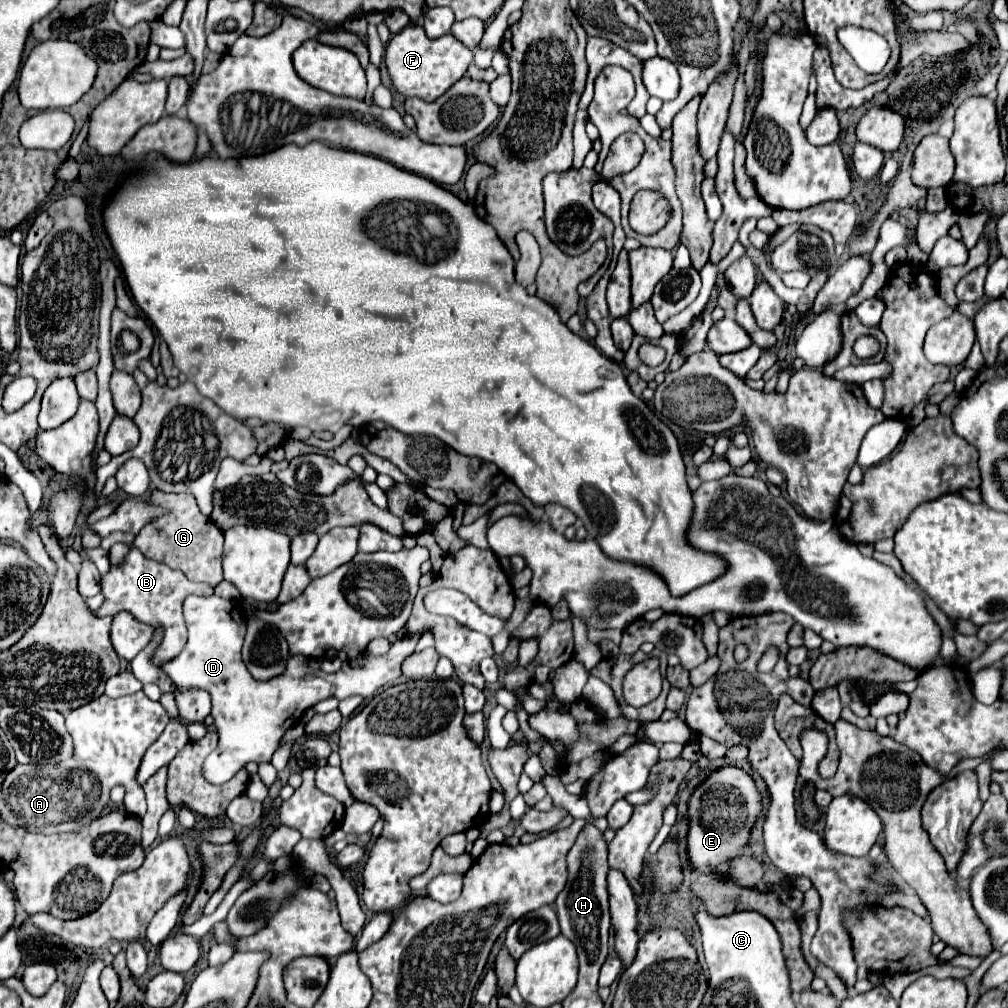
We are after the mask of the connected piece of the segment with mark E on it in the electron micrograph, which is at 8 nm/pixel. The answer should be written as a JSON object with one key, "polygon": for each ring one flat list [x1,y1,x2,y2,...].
{"polygon":[[724,766,710,774,710,778,694,790,688,806,688,852,692,866,716,868,718,864,724,864,730,858,744,854,750,830,760,816,760,810,760,792,754,780,744,770,736,766]]}

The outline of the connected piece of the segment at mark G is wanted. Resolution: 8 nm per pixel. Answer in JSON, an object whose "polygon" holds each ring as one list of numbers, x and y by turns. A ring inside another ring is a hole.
{"polygon":[[154,490,150,496,152,504,164,506,170,514,146,524,138,534,134,546,146,556,156,562,164,562,170,568,182,570,192,582,206,582,216,586,222,582,222,544,224,536,222,530,206,516,202,516,196,498,192,494,166,494]]}

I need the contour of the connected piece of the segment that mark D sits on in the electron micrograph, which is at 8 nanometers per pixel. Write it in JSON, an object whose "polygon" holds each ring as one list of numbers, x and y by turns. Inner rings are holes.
{"polygon":[[188,596,184,600,184,622,186,622,186,628,188,628,188,644,186,648,182,650,180,656,176,656,170,664,164,664,162,670,168,672,168,676,176,682,176,686,186,686,186,688,194,688,194,686,200,686,200,688,206,688,210,692,212,700,211,715,214,718,214,726,220,734,220,742,218,742,218,748,213,750,205,759,202,775,206,776,206,780,210,780,212,784,224,784,228,782,246,762,270,762,282,734,292,728,294,724,300,722,302,714,306,708,314,706,316,702,320,700,326,700,330,696,336,696,338,700,344,700,352,694,360,694,364,698,372,696,378,688,382,688,384,684,390,684,390,682,396,682,402,678,402,662,414,652,420,636,424,632,428,632,428,628,424,628,422,632,416,632,416,634,402,634,398,640,394,640,394,644,390,646,390,650,382,656,372,656,372,654,362,654,362,660,352,660,350,662,344,662,342,664,342,670,338,672,322,672,322,670,312,670,308,664,306,664,306,658,304,656,290,656,288,660,288,668,282,676,278,678,272,678,268,682,258,682,250,676,248,668,244,666,242,662,242,656,240,656,240,650,242,650,242,642,244,642,244,634,246,634,246,614,242,610,242,606,238,602,232,602,232,600,224,600,220,596]]}

